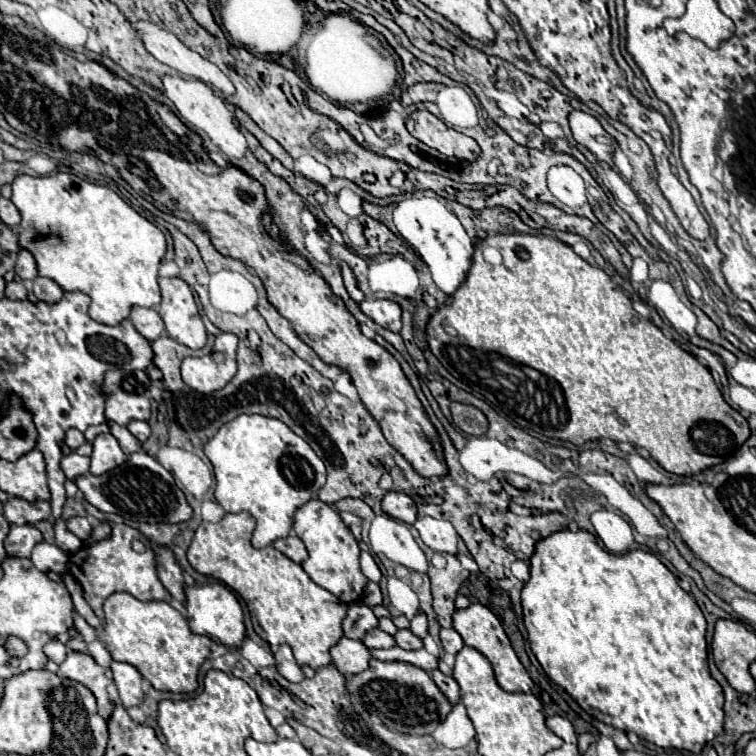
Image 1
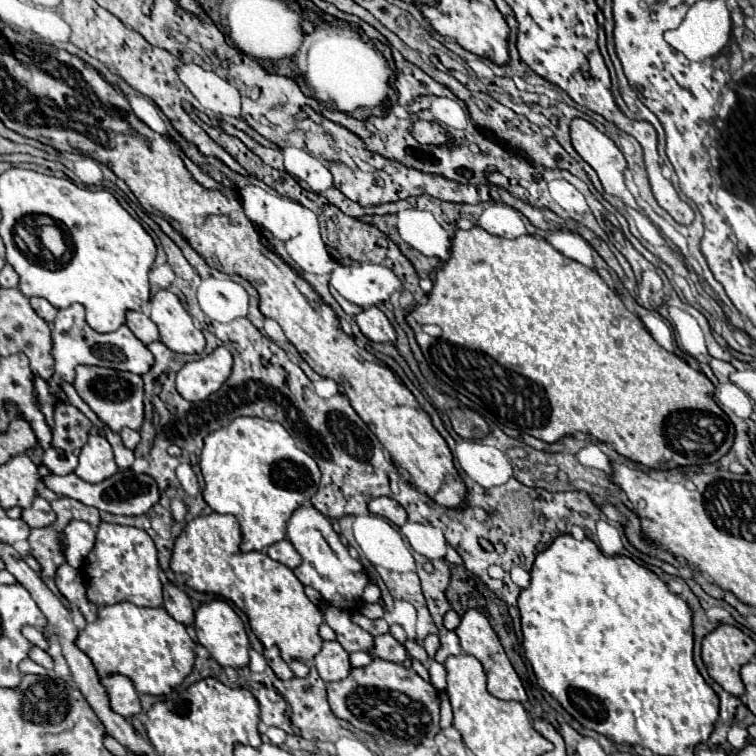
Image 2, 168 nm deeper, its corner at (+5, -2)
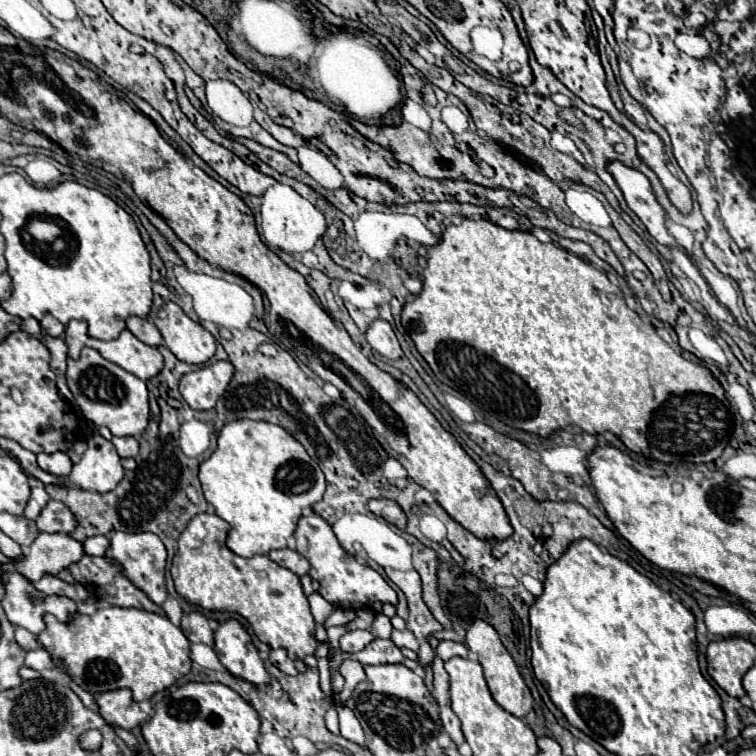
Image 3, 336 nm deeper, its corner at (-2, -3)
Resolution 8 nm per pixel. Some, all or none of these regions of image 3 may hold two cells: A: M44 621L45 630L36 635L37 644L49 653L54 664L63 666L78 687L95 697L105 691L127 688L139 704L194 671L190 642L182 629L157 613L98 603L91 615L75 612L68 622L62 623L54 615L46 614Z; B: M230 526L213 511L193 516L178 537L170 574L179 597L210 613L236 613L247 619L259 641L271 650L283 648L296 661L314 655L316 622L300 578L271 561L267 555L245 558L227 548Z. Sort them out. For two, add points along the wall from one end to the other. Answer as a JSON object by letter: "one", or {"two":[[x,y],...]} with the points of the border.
{"A":"one","B":"one"}

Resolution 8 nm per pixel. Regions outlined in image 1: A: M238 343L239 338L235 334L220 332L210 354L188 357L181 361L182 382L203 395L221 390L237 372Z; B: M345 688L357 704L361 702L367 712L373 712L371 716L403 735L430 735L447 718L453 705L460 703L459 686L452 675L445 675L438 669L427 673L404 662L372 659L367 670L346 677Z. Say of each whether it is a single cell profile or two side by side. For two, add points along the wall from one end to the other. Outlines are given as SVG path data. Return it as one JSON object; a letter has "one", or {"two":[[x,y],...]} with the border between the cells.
{"A":"one","B":{"two":[[429,673],[436,687],[452,705]]}}

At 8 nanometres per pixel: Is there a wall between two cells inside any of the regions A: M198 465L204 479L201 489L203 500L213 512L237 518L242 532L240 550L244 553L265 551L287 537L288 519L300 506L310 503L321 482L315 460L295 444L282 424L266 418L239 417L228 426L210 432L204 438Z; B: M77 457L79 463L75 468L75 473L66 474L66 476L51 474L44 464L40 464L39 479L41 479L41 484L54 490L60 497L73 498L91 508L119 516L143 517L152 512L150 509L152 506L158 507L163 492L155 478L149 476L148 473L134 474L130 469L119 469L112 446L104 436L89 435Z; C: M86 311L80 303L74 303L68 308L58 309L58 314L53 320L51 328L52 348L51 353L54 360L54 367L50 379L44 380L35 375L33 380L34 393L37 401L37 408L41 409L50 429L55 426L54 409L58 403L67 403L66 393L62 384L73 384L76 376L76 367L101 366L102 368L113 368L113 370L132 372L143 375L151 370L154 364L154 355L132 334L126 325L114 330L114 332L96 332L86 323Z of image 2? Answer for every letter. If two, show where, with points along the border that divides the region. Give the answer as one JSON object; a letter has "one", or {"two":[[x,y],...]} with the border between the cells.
{"A":"one","B":{"two":[[118,468],[113,474],[95,483],[87,482],[75,472]]},"C":"one"}

